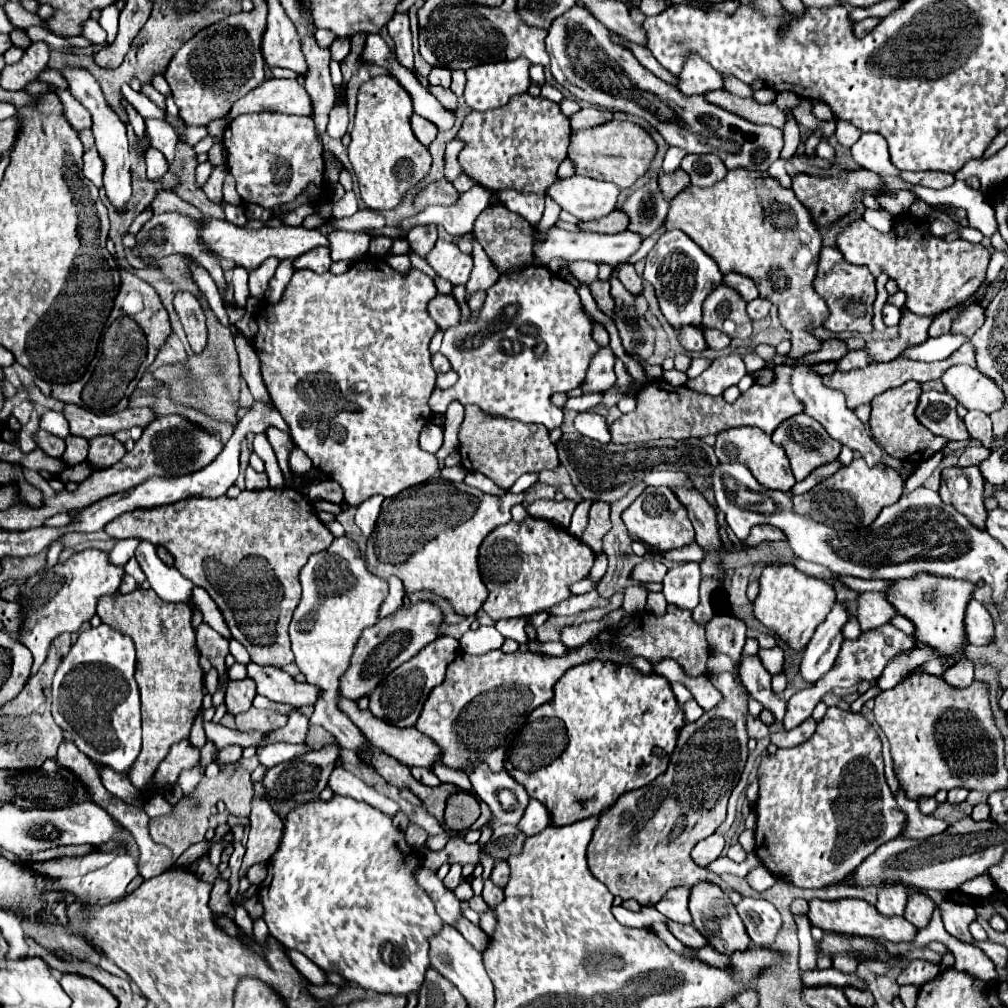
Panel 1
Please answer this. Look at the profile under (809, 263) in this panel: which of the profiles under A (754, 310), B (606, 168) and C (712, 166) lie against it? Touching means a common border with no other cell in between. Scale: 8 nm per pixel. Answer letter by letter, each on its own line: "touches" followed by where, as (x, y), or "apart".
A: touches (766, 299)
B: apart
C: touches (712, 185)

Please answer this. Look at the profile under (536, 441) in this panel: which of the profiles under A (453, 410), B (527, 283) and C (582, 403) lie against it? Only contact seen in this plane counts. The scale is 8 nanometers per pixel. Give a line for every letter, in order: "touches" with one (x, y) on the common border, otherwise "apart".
A: touches (460, 427)
B: touches (507, 418)
C: apart

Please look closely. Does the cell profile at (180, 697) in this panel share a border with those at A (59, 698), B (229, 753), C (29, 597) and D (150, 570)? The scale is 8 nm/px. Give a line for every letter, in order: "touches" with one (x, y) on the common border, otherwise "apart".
A: touches (137, 685)
B: apart
C: touches (103, 596)
D: touches (167, 601)

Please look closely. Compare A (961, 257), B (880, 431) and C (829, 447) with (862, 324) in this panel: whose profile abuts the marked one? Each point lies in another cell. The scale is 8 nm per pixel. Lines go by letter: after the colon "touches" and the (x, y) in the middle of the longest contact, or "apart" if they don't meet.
A: touches (854, 264)
B: apart
C: apart

